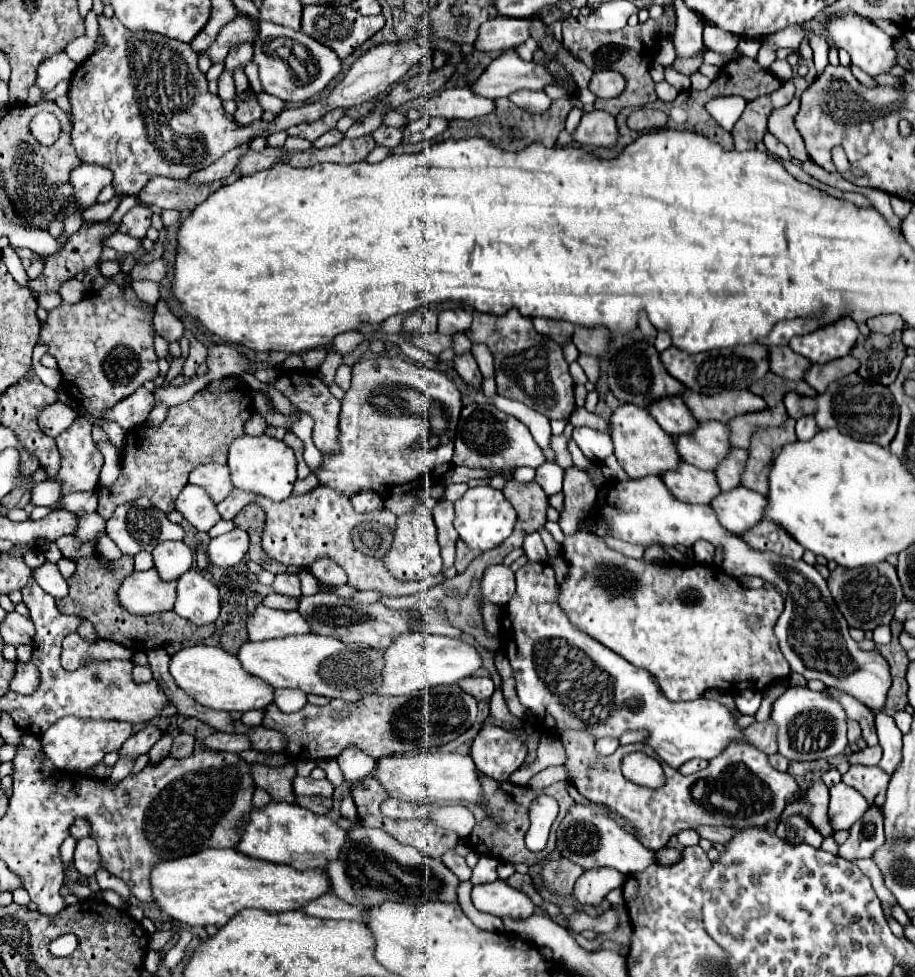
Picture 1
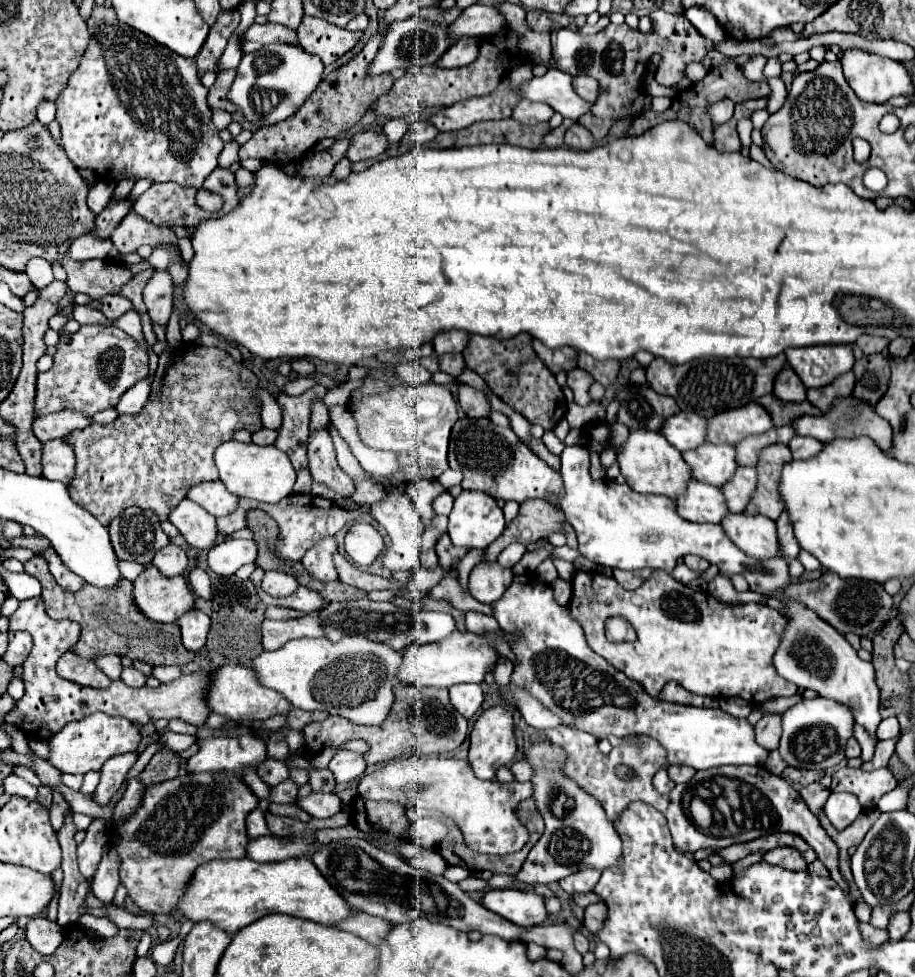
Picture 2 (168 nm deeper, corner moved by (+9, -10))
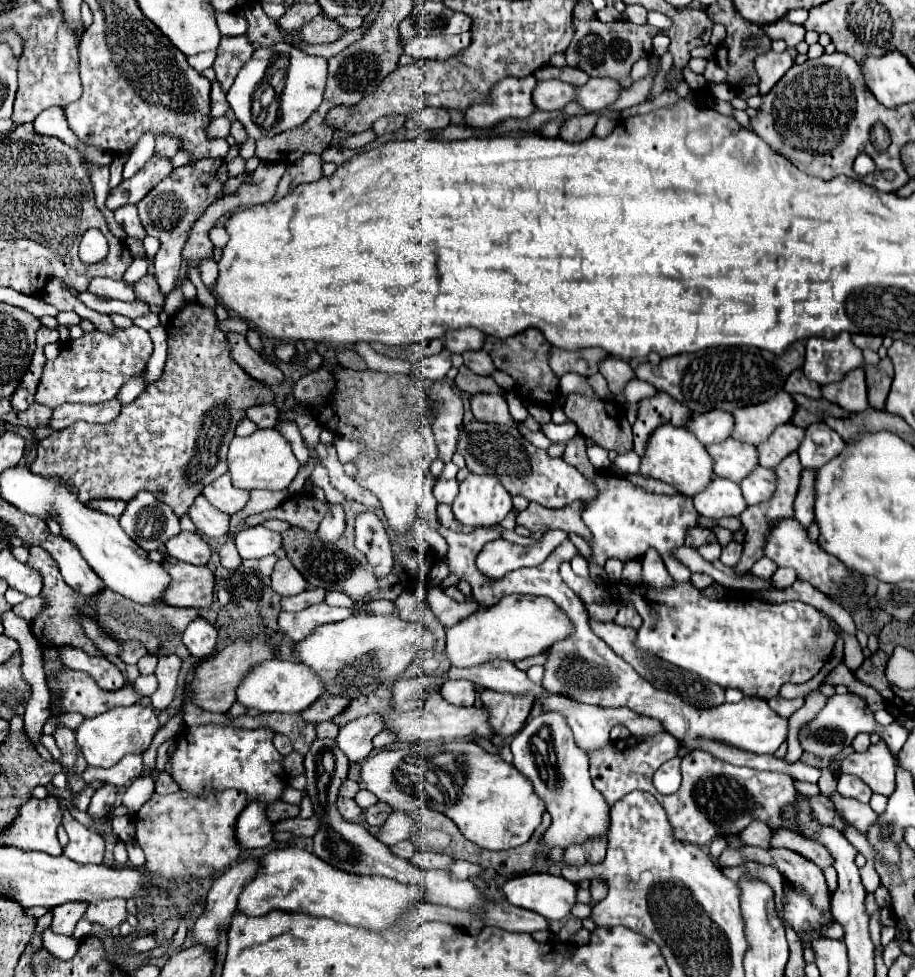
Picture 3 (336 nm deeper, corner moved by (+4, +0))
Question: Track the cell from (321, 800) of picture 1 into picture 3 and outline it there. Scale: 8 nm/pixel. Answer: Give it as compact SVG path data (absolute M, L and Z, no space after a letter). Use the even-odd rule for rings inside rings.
M272 802L268 808L266 808L266 814L270 816L270 822L278 822L278 820L284 820L284 818L292 818L292 816L298 816L300 814L300 806L296 804L288 804L288 802Z

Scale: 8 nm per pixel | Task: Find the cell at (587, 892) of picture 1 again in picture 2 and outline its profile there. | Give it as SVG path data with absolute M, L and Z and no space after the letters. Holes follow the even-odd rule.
M585 868L581 872L575 872L571 876L565 876L559 880L559 886L567 892L567 894L575 894L575 892L591 892L599 880L601 872L597 868Z

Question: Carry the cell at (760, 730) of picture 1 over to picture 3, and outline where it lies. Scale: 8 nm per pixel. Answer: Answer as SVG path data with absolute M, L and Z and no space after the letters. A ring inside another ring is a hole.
M776 696L776 698L772 698L772 700L768 700L768 706L778 714L778 716L782 716L782 718L790 718L800 706L804 704L804 698L794 698L794 700L786 700L786 698L780 698L780 696Z

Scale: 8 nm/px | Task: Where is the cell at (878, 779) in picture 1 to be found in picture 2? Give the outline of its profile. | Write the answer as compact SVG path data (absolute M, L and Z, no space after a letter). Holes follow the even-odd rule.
M843 766L833 774L833 782L831 782L833 792L855 794L865 810L877 808L879 798L891 792L895 786L897 786L897 780L893 780L893 774L887 768L865 772L861 768Z

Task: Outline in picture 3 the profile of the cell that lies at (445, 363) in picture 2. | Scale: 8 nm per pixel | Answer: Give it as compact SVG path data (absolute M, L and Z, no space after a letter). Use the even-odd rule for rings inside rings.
M476 350L476 352L464 352L462 354L464 364L474 372L474 374L490 374L494 370L494 364L490 360L490 356L484 350Z

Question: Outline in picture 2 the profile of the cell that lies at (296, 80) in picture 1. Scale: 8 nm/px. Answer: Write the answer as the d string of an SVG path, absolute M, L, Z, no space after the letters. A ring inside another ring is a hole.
M269 44L257 52L245 54L237 66L235 82L227 94L227 100L237 106L243 118L257 128L279 124L303 106L323 78L323 64L317 56L307 54L299 46Z

